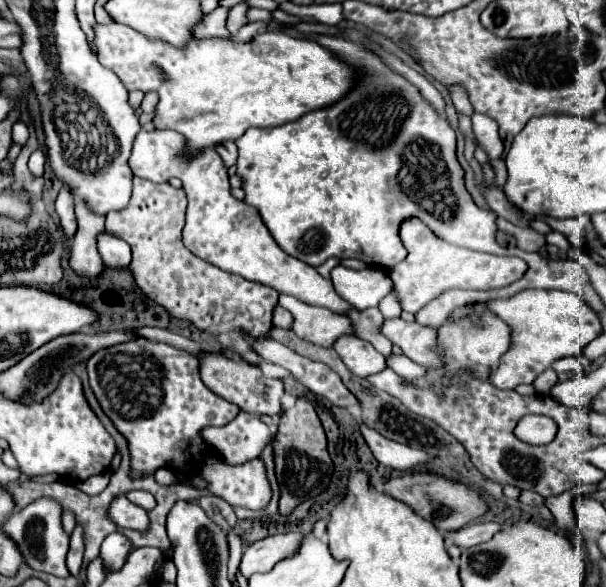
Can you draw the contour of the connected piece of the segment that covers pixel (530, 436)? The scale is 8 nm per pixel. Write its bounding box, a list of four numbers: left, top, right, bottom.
[514,415,556,445]

